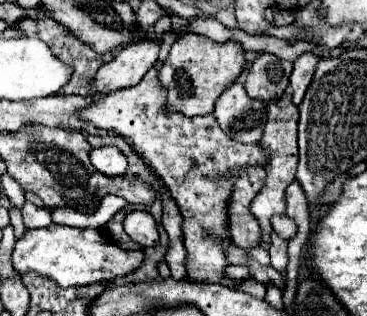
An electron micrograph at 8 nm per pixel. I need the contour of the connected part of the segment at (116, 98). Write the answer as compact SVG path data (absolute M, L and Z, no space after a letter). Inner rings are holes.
M149 70L137 86L101 96L93 106L81 110L79 116L93 122L97 128L115 130L127 136L169 186L169 192L177 200L183 214L189 280L229 286L233 280L223 276L223 268L227 266L223 248L231 244L227 230L227 202L235 176L225 176L231 170L237 174L247 166L263 166L267 152L257 144L241 144L231 140L219 128L213 114L195 118L187 118L181 112L167 114L165 98L167 94L157 80L157 70ZM209 234L213 234L213 238Z

